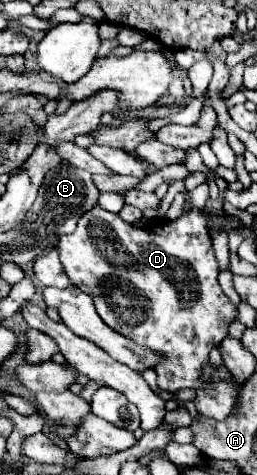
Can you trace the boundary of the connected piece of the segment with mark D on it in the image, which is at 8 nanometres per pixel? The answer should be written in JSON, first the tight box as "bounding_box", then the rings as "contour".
{"bounding_box":[59,183,237,393],"contour":[[[201,183],[193,191],[185,191],[185,201],[191,207],[179,219],[151,227],[135,227],[117,213],[95,205],[77,221],[77,229],[71,235],[61,235],[59,239],[59,257],[67,277],[75,287],[91,295],[99,317],[117,333],[159,353],[155,373],[161,391],[175,393],[183,387],[199,387],[197,379],[201,365],[209,359],[211,347],[227,337],[229,325],[237,319],[237,305],[227,299],[217,281],[219,265],[203,213],[207,199],[209,187],[207,183]]]}

